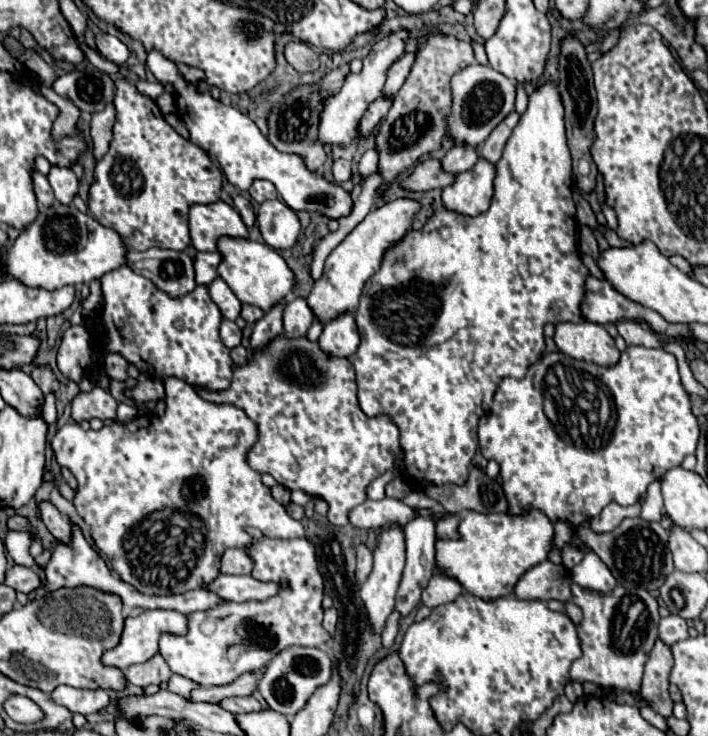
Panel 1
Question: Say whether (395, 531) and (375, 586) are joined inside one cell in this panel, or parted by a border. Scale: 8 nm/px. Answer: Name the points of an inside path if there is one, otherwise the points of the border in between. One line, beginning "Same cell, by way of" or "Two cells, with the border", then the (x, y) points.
Same cell, by way of (382, 559)

